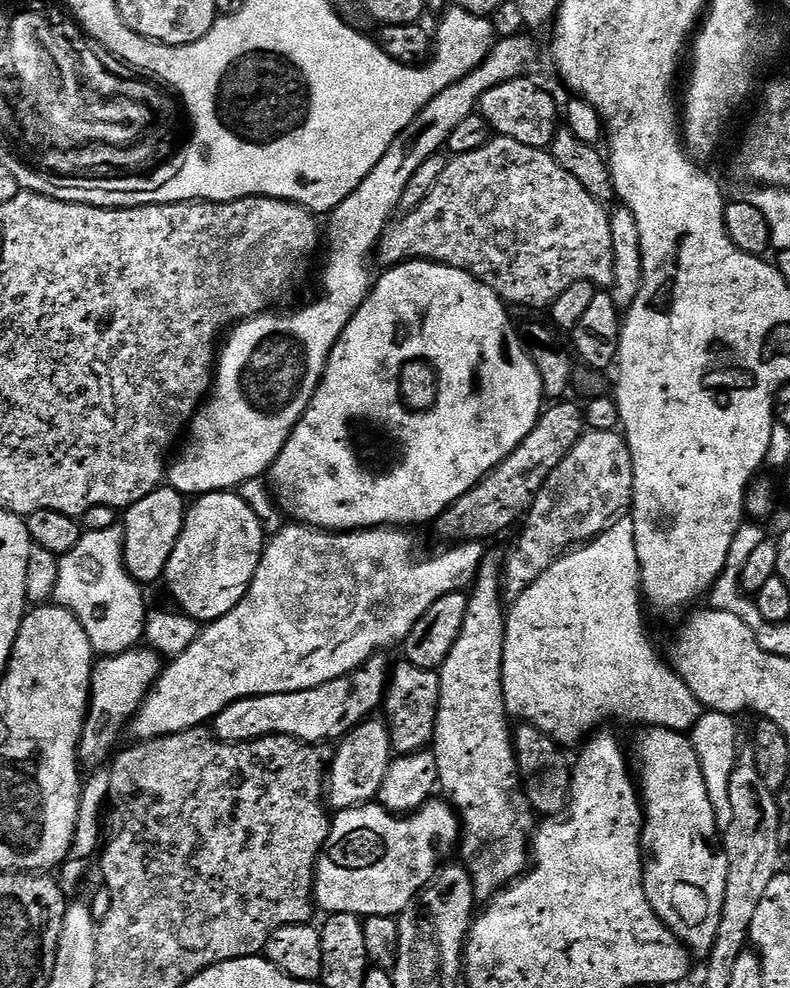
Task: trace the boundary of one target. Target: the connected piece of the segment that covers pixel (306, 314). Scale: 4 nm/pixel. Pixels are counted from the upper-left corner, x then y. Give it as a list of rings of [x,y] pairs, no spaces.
[[[527,35],[509,36],[495,41],[490,54],[466,78],[446,86],[442,94],[430,98],[426,106],[390,142],[390,150],[382,154],[378,166],[366,174],[366,178],[355,190],[347,196],[327,217],[326,244],[328,240],[328,261],[324,264],[324,293],[313,304],[305,306],[301,312],[284,312],[269,310],[261,315],[242,320],[227,333],[214,369],[214,383],[210,395],[202,407],[192,418],[192,423],[186,432],[188,445],[180,452],[180,457],[171,461],[166,472],[167,487],[188,498],[199,498],[206,492],[227,492],[239,489],[248,480],[259,480],[271,469],[278,458],[282,446],[290,438],[294,426],[306,414],[316,391],[320,389],[320,380],[328,365],[330,354],[350,318],[364,304],[374,283],[373,277],[368,277],[368,258],[377,251],[380,235],[388,227],[390,221],[397,215],[402,194],[418,168],[432,155],[439,153],[454,134],[455,128],[465,118],[470,118],[477,111],[482,94],[502,82],[521,79],[532,68],[536,60],[536,48],[527,40]]]

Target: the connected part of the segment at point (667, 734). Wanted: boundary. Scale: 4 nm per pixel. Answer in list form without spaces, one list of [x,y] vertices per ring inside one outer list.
[[[645,727],[644,732],[636,740],[636,760],[640,763],[640,776],[638,772],[638,788],[642,793],[642,803],[644,806],[644,839],[642,847],[644,849],[644,889],[646,898],[650,906],[656,911],[656,917],[665,926],[672,929],[673,934],[683,942],[689,953],[700,958],[707,957],[714,946],[714,938],[718,934],[718,922],[722,914],[722,902],[726,894],[726,858],[722,855],[722,844],[718,839],[718,829],[716,827],[716,815],[714,806],[710,806],[710,794],[706,794],[706,778],[702,778],[702,766],[698,762],[698,754],[694,750],[691,739],[685,733],[675,732],[669,728]]]

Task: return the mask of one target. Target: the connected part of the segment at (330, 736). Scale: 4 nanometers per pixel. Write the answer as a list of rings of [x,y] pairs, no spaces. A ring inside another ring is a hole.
[[[384,654],[371,656],[350,674],[310,690],[251,696],[234,702],[217,714],[214,731],[220,739],[231,740],[234,744],[241,744],[243,740],[257,740],[263,736],[289,736],[308,744],[339,741],[369,719],[375,713],[372,712],[375,708],[377,711],[383,705],[390,675],[390,663],[386,657]]]

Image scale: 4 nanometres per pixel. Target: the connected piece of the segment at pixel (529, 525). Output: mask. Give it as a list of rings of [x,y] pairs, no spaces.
[[[585,431],[584,437],[577,442],[574,450],[566,454],[562,462],[558,462],[556,472],[546,478],[542,490],[534,498],[532,509],[522,521],[519,529],[520,537],[516,545],[502,560],[502,596],[505,601],[516,600],[530,585],[538,582],[542,574],[554,561],[559,560],[569,550],[583,546],[596,536],[602,535],[611,528],[612,521],[631,505],[634,494],[634,462],[630,454],[628,441],[619,431],[597,432]]]

